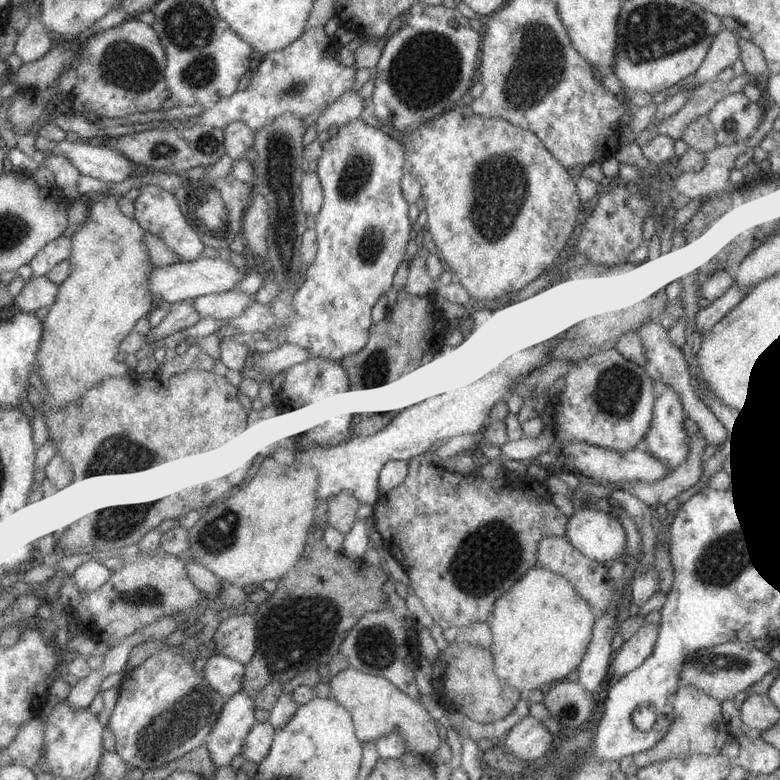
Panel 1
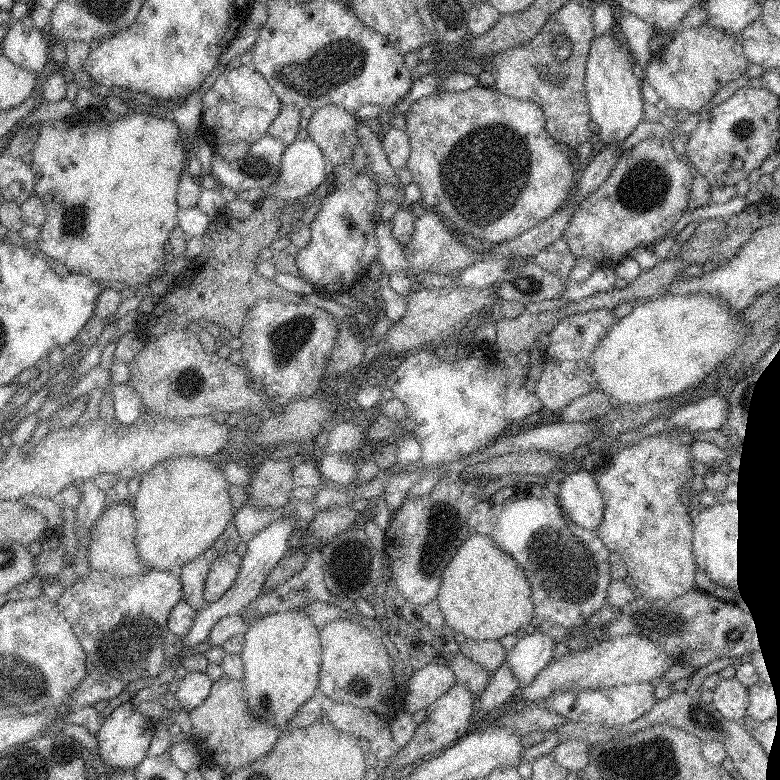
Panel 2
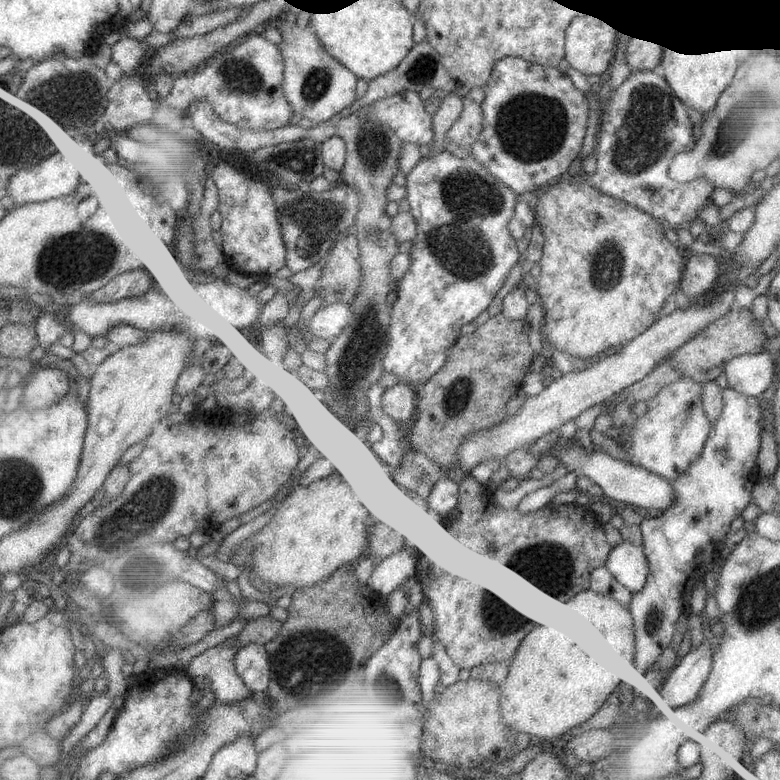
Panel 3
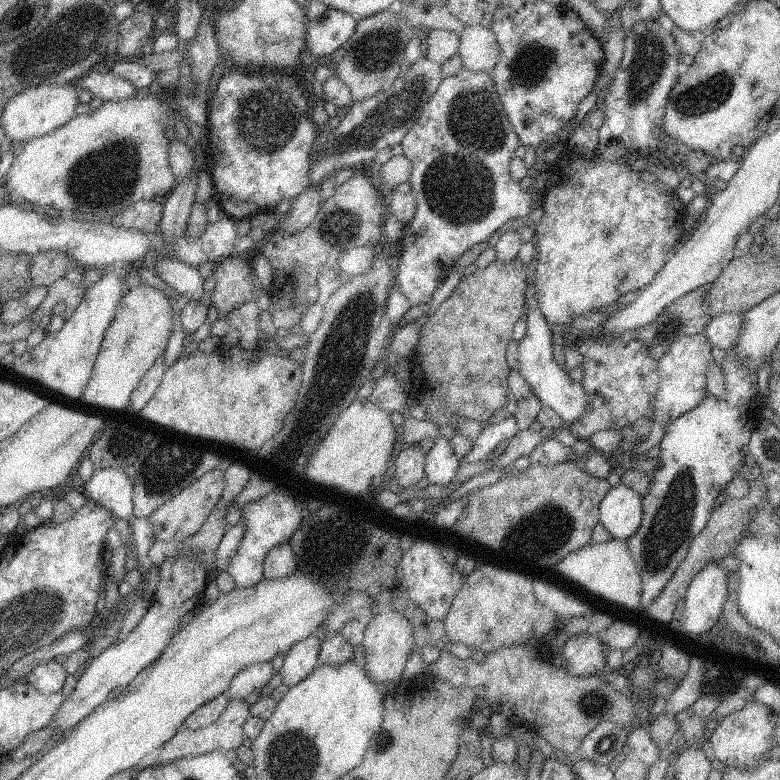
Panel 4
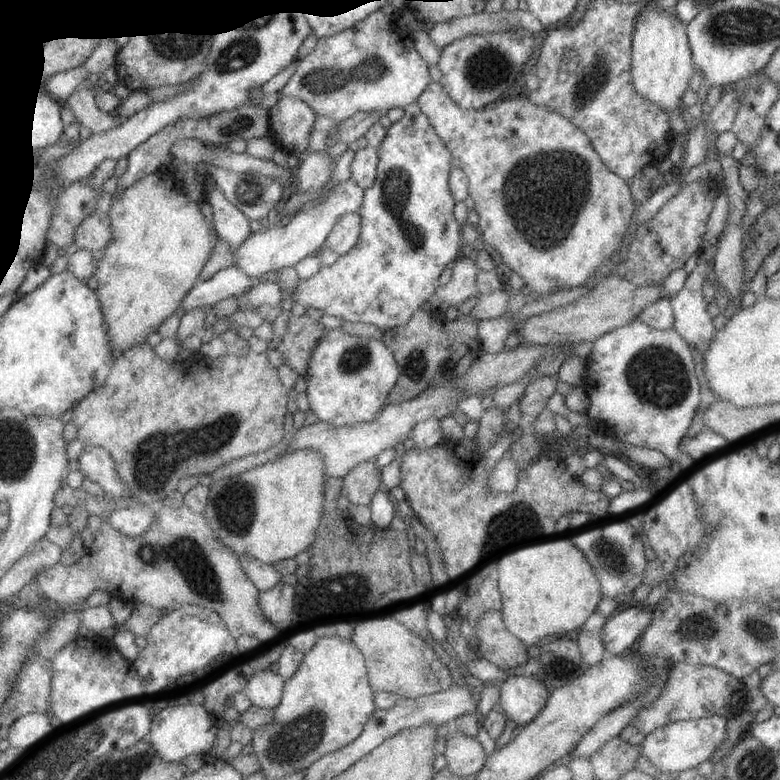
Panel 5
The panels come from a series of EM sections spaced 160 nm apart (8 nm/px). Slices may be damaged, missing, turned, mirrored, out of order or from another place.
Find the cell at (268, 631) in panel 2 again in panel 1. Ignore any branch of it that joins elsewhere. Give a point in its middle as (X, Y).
(314, 760)

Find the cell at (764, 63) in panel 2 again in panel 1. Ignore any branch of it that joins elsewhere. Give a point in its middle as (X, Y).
(724, 49)

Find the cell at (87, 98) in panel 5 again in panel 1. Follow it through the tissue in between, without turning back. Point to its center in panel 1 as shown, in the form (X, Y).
(66, 177)

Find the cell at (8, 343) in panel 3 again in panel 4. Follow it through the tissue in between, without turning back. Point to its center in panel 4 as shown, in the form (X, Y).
(47, 267)

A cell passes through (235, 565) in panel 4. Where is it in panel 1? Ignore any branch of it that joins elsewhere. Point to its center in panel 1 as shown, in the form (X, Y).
(224, 676)

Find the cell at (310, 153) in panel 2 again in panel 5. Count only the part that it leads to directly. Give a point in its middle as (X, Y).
(276, 247)

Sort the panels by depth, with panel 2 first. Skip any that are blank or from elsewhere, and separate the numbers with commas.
2, 5, 1, 3, 4

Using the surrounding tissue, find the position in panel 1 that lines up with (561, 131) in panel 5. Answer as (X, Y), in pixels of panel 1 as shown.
(498, 127)

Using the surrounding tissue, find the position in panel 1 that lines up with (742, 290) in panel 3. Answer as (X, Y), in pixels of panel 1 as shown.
(652, 227)

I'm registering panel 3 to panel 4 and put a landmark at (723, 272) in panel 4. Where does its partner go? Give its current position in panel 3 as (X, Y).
(733, 322)

